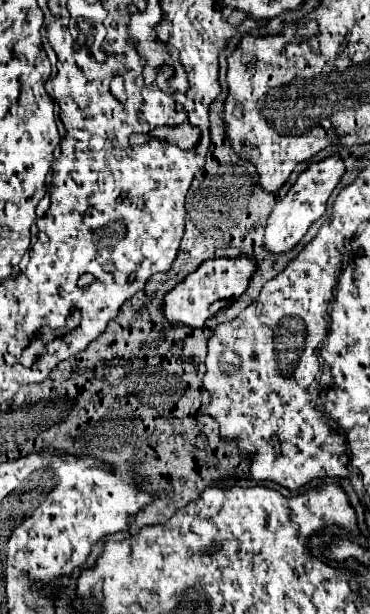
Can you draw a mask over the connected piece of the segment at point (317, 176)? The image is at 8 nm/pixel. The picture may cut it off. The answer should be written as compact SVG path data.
M333 154L333 156L329 156L321 162L311 164L305 172L299 174L297 182L291 186L287 196L281 202L277 202L277 206L273 208L273 212L269 216L269 222L267 222L267 228L265 228L267 250L281 254L285 250L291 250L307 234L309 226L325 214L327 200L329 200L331 192L335 190L335 186L339 184L343 172L345 172L345 164L343 164L341 156Z

